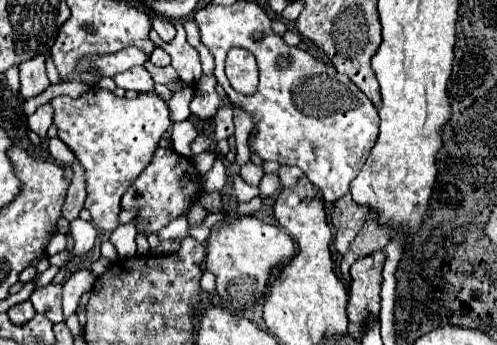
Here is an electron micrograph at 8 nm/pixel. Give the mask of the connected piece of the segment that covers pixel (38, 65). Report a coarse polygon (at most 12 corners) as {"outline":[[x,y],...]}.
{"outline":[[38,55],[20,65],[22,99],[48,89],[46,57]]}

